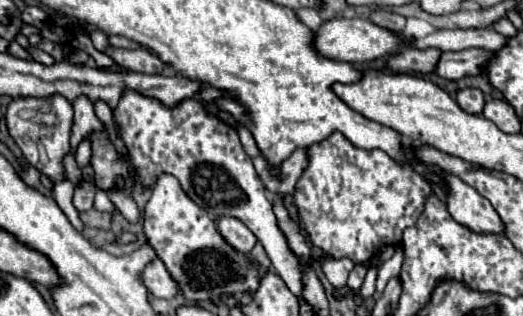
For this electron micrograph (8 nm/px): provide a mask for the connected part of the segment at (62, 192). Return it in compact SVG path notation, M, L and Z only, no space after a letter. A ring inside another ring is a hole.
M61 181L61 183L57 183L55 189L53 189L53 199L55 199L57 205L61 207L61 211L69 217L71 225L81 231L83 223L81 223L81 219L79 219L77 209L75 209L73 203L71 203L71 199L73 199L73 189L75 189L75 185L73 185L71 181Z

